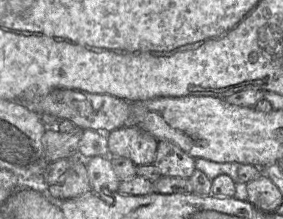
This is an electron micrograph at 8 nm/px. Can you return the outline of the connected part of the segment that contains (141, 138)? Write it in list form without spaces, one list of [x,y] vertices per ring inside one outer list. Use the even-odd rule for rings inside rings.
[[[124,126],[107,136],[110,157],[129,158],[136,166],[153,164],[158,139],[138,126]]]

